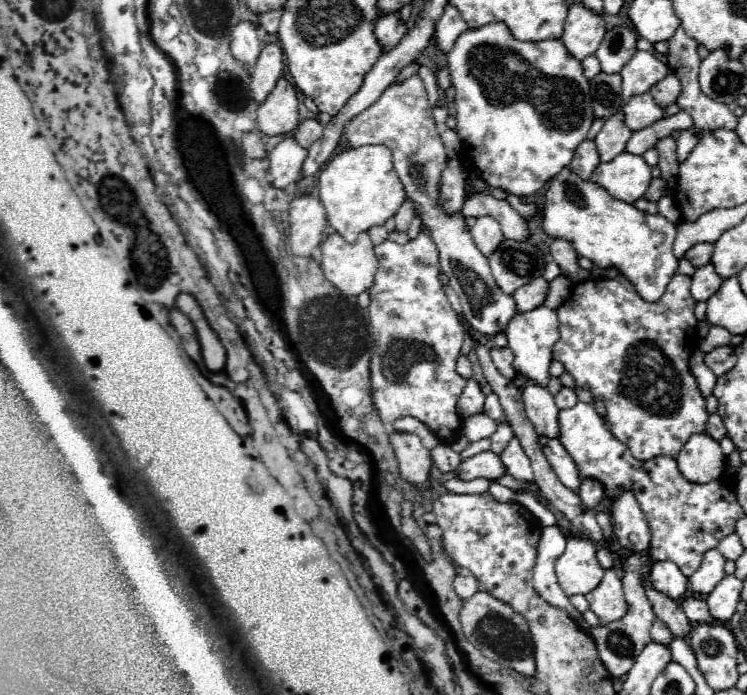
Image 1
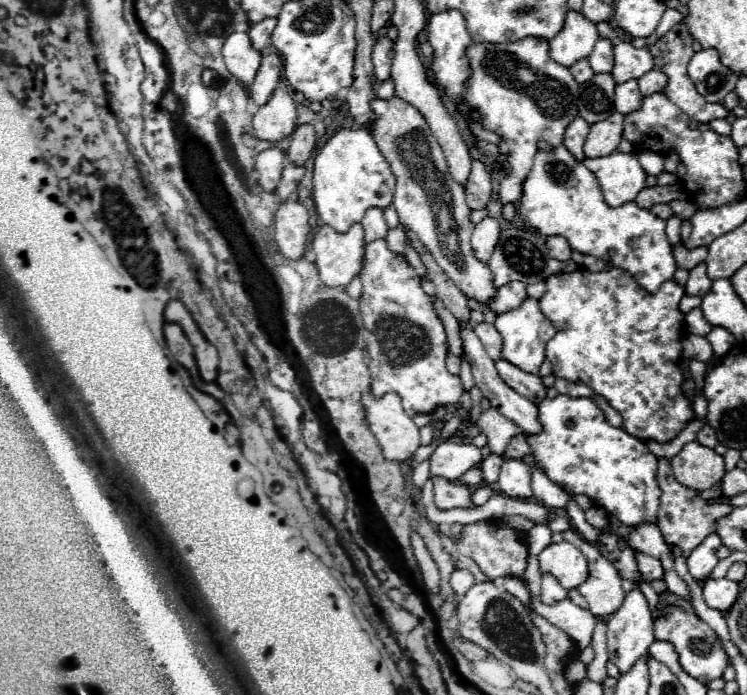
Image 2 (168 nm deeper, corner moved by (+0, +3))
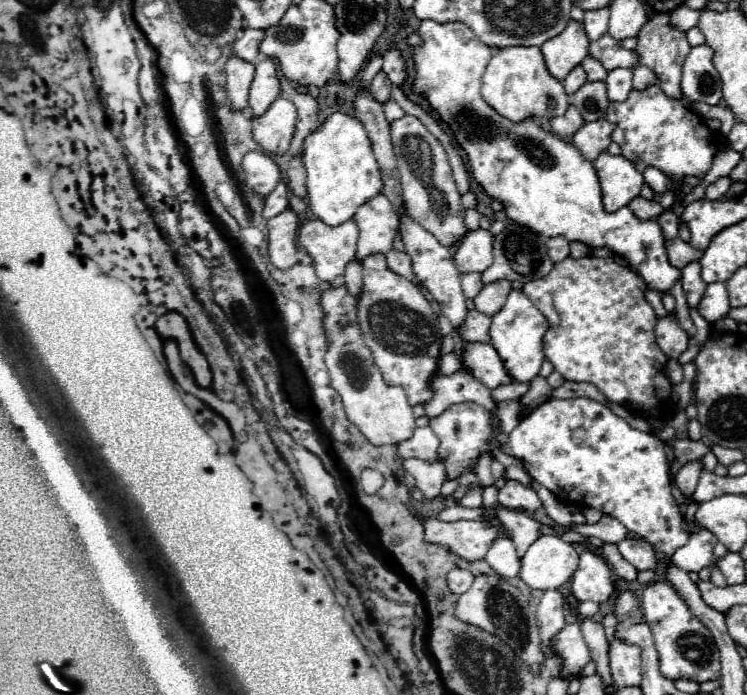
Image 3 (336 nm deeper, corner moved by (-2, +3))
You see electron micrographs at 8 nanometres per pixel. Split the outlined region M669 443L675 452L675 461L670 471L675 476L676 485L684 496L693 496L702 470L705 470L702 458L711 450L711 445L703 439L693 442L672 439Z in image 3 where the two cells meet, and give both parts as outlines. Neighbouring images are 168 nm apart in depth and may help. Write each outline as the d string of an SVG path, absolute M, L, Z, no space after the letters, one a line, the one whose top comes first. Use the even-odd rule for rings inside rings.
M703 439L690 441L678 441L670 440L670 445L673 447L675 452L675 461L671 464L670 471L675 476L686 462L691 462L694 460L702 461L703 456L711 450L711 445L705 443Z
M700 460L686 462L686 464L678 469L678 473L675 474L675 482L684 496L694 495L702 470L705 469Z

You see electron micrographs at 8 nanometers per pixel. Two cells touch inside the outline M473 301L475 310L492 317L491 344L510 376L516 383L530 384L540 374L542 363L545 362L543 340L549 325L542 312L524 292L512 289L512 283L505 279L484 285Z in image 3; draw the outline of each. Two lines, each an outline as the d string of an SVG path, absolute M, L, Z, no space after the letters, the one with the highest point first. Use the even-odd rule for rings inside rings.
M505 279L484 285L482 291L473 299L475 310L487 316L494 316L502 310L512 290L512 283Z
M518 289L510 292L502 310L492 316L491 344L516 383L530 384L540 374L542 363L545 362L543 340L548 328L549 325L542 312Z

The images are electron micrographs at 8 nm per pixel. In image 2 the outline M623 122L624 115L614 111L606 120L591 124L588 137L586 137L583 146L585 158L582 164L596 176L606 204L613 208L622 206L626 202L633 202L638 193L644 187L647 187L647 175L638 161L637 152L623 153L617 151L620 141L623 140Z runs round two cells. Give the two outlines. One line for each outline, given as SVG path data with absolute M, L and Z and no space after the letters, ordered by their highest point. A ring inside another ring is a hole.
M614 111L606 120L591 124L583 146L585 157L599 158L617 151L620 141L623 140L623 122L624 115Z
M612 152L599 158L584 158L585 168L593 172L608 206L617 208L633 202L646 184L646 172L638 161L637 152Z

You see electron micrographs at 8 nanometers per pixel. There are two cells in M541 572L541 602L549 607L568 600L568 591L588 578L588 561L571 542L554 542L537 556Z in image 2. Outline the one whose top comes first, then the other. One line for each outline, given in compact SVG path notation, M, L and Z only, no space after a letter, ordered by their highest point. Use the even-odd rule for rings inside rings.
M554 542L537 556L541 575L554 576L561 587L572 590L588 578L588 561L571 542Z
M550 574L541 575L541 602L549 607L558 606L568 600L568 591Z

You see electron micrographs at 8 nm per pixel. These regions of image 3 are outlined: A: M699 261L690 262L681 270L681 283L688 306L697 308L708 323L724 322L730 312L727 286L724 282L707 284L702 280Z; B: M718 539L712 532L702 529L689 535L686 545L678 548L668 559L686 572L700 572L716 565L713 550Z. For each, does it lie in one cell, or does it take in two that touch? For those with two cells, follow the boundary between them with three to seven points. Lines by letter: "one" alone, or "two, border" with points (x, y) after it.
A: two, border (707, 284), (697, 304), (697, 309)
B: one

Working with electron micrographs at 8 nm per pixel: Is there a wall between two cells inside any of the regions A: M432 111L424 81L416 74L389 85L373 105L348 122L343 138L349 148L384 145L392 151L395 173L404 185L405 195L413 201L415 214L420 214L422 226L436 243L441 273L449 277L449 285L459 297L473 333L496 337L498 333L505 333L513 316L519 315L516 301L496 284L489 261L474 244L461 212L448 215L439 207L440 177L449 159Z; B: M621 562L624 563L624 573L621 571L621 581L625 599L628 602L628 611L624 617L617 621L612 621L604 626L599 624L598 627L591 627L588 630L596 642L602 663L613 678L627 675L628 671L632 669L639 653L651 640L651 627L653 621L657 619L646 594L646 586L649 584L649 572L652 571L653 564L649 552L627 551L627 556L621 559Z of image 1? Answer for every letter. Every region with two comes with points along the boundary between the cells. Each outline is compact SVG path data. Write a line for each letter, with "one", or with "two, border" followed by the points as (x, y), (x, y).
A: one
B: one

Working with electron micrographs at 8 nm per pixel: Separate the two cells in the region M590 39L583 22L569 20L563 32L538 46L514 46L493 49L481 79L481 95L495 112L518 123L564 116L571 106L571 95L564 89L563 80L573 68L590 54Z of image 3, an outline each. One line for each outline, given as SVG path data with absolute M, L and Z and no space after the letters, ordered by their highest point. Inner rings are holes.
M569 20L563 32L542 44L541 51L548 72L563 81L590 54L590 43L583 22Z
M538 46L493 49L481 79L481 95L495 112L514 123L564 116L571 106L571 95L564 89L563 81L548 72L541 47Z

